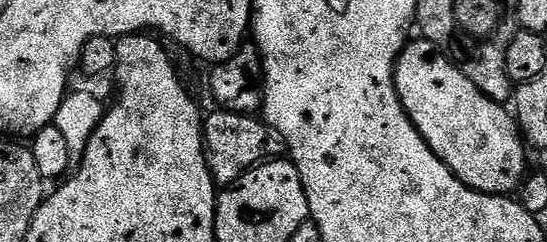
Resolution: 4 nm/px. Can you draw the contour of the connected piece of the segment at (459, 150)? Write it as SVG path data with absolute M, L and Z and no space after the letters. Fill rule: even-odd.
M408 41L399 54L399 63L395 66L397 96L409 120L429 144L431 151L466 186L471 187L472 190L480 190L482 194L510 195L511 189L515 185L516 189L528 173L527 153L529 153L523 135L519 133L519 123L514 113L504 103L494 102L492 98L481 93L477 84L473 84L473 80L469 80L469 76L465 76L465 72L461 72L458 65L446 54L442 54L432 42L418 41Z

